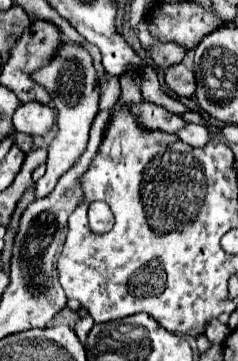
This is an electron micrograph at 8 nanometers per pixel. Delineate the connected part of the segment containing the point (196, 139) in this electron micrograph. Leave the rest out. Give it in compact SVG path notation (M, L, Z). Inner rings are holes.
M186 124L184 128L180 128L180 130L176 132L176 136L178 136L182 142L186 142L186 144L190 144L190 146L198 146L198 148L204 146L204 144L208 142L208 138L210 138L206 126L200 126L200 124Z

